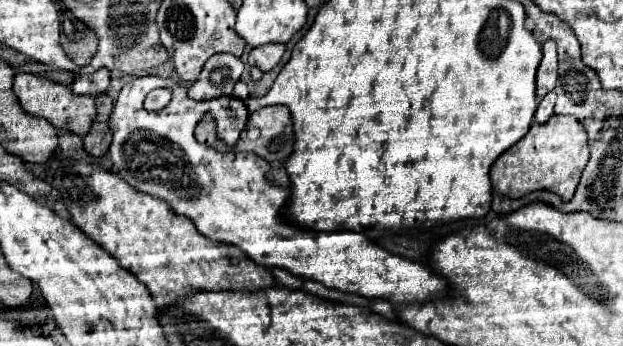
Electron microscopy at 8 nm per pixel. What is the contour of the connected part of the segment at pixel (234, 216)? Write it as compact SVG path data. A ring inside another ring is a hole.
M154 75L134 77L120 91L114 113L108 121L114 137L110 159L116 173L130 187L166 201L174 213L192 219L202 235L212 241L240 247L248 257L252 257L252 261L266 269L278 267L332 289L390 301L394 307L426 303L448 293L448 281L436 275L434 269L374 245L364 233L312 233L286 223L278 213L282 213L290 191L276 187L266 179L270 169L268 161L254 153L218 151L210 145L198 143L194 137L196 125L206 113L210 113L216 123L218 139L224 145L234 147L248 121L246 105L234 97L194 101L186 91L188 89L176 81ZM156 87L168 87L172 91L172 101L160 111L146 111L144 97Z

